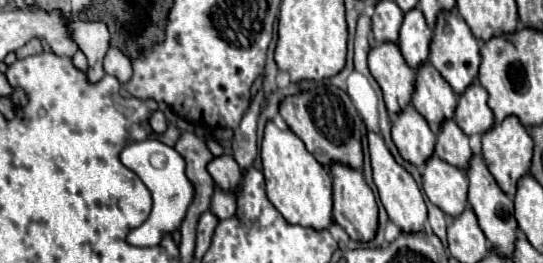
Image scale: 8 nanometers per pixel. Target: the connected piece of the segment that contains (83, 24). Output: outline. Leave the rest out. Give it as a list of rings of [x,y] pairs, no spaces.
[[[75,21],[73,23],[73,39],[87,57],[87,63],[89,63],[87,77],[91,83],[97,83],[105,75],[103,57],[109,49],[109,37],[111,37],[109,29],[101,21]]]

